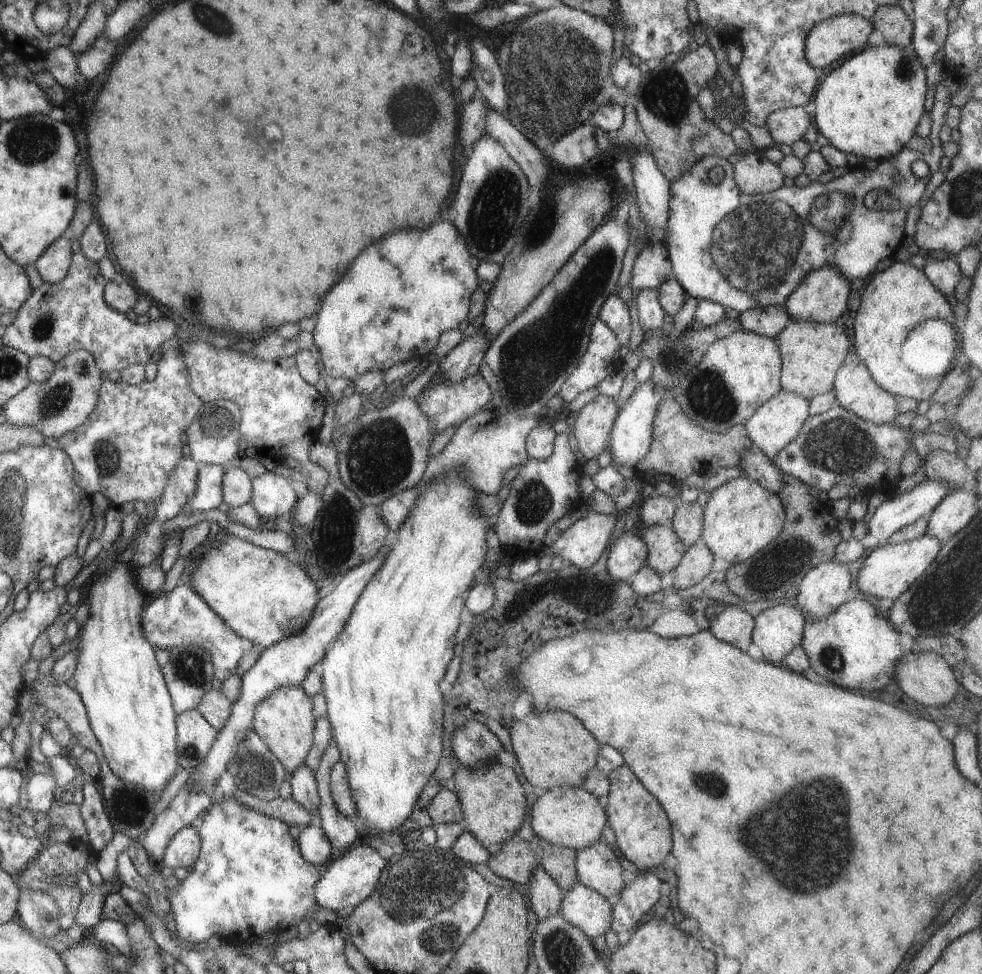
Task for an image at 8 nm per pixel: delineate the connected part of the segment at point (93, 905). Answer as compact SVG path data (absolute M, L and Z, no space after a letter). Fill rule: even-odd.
M120 873L114 874L112 882L103 881L99 885L92 885L90 890L81 896L73 922L81 924L85 931L93 927L101 919L101 910L105 898L112 893L114 884L123 885Z

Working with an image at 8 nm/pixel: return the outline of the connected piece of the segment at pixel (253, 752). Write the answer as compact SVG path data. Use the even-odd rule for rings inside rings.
M253 730L248 732L237 751L237 757L227 766L234 786L266 801L275 799L280 785L287 779L282 763Z

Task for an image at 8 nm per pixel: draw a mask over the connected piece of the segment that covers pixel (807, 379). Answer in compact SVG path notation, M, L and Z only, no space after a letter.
M789 322L775 338L781 354L781 387L810 400L834 390L835 374L850 352L848 336L835 323Z

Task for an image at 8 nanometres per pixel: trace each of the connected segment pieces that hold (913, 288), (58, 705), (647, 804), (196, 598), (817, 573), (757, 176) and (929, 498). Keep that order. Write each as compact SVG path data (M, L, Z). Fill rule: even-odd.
M893 261L889 268L874 274L868 282L858 314L854 316L854 344L856 354L862 358L876 384L885 391L907 399L929 400L940 386L943 376L924 378L912 372L901 361L899 354L907 334L922 321L942 319L954 326L956 318L946 295L928 279L922 269L911 262Z
M49 676L37 680L36 692L38 692L40 705L56 712L56 716L64 719L72 734L78 738L80 745L86 751L94 752L103 763L105 756L101 744L91 729L80 693L76 689L70 689L67 685L56 685Z
M628 766L616 768L607 777L611 787L603 804L609 820L608 827L614 832L614 841L618 843L622 856L636 864L640 868L639 872L657 867L664 862L672 848L672 834L666 812L662 812L660 804L640 784L640 780L636 780Z
M179 583L174 590L162 592L162 594L149 598L142 611L143 633L156 649L173 649L187 644L195 644L204 647L211 656L214 678L223 681L235 672L240 657L252 643L238 633L235 633L212 608L204 602L204 599L188 584Z
M852 537L838 544L833 560L817 564L804 576L799 584L799 592L794 598L794 605L799 603L798 605L806 610L807 616L814 619L821 619L832 614L841 604L848 600L848 593L850 592L850 586L852 586L852 576L850 576L848 566L858 560L864 550L861 541L854 540Z
M755 149L744 152L742 160L733 165L733 177L737 187L749 195L775 191L784 185L785 178L776 163Z
M925 478L913 489L899 498L890 497L878 506L868 522L868 534L874 536L882 545L903 526L931 513L938 503L948 495L948 486L940 480Z

